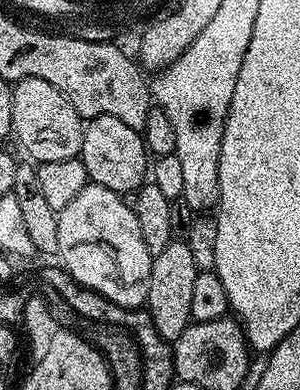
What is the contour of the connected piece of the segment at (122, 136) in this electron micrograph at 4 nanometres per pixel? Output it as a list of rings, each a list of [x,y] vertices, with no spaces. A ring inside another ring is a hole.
[[[98,113],[83,126],[80,158],[86,166],[89,182],[99,183],[113,191],[137,192],[138,188],[147,182],[148,152],[142,133],[124,125],[120,117]]]

